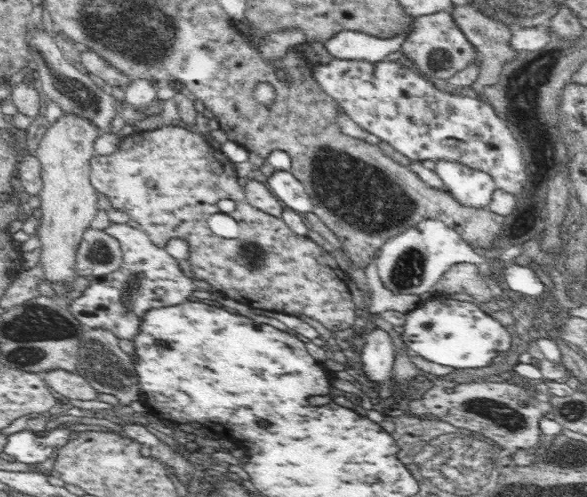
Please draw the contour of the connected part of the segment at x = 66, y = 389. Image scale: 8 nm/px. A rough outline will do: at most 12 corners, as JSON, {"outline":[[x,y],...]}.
{"outline":[[55,369],[41,374],[67,399],[97,400],[95,390],[76,372]]}

